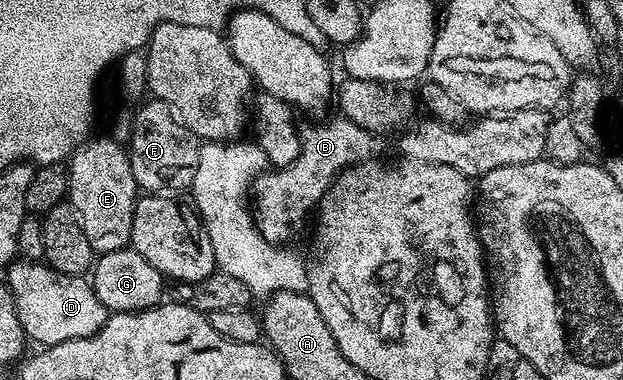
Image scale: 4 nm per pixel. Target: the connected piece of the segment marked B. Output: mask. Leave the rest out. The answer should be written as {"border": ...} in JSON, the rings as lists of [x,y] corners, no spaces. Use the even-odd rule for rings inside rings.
{"border":[[[335,116],[330,122],[302,125],[300,131],[301,151],[295,164],[284,168],[266,169],[251,187],[257,231],[268,242],[274,244],[288,243],[285,241],[292,236],[293,226],[299,225],[308,214],[310,217],[316,211],[325,191],[342,170],[372,155],[369,153],[373,150],[374,135],[363,127],[357,126],[349,118]]]}

